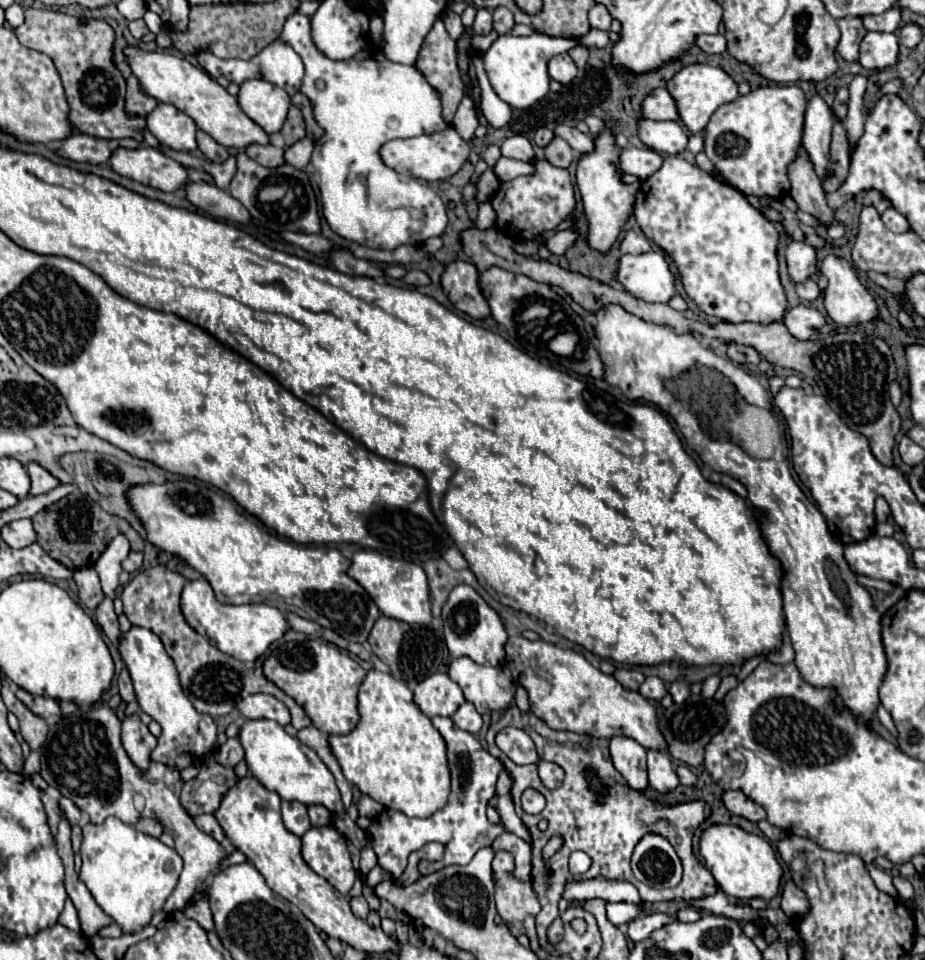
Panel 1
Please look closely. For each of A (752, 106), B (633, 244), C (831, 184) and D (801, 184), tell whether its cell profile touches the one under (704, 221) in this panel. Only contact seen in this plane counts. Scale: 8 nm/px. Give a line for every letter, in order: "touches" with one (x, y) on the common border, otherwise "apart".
A: touches (735, 187)
B: touches (646, 237)
C: apart
D: apart

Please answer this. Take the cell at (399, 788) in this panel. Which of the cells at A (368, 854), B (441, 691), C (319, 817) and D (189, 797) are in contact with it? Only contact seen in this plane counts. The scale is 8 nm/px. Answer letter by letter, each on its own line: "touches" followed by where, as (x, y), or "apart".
A: apart
B: touches (418, 705)
C: apart
D: apart

